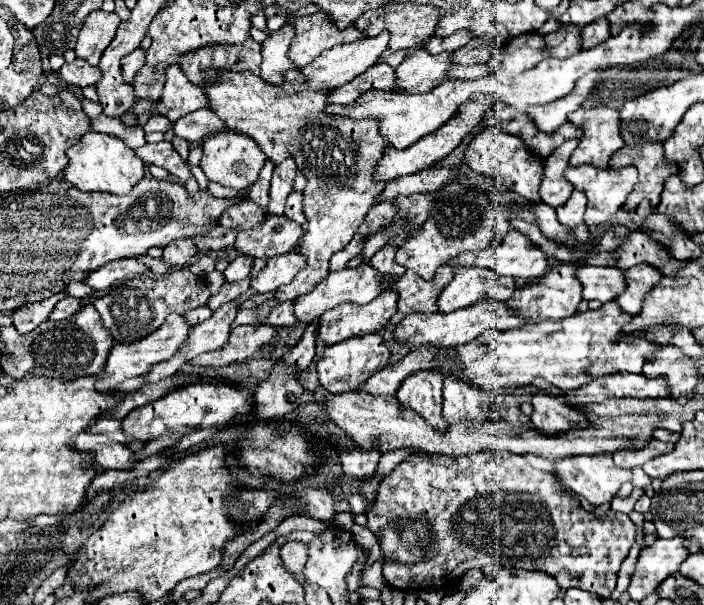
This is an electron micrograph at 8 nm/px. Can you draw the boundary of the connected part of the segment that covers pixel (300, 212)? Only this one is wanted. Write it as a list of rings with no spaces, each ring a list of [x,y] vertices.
[[[293,192],[287,198],[287,206],[285,206],[285,216],[289,216],[293,222],[297,224],[305,224],[305,210],[303,210],[303,194],[301,192]]]

